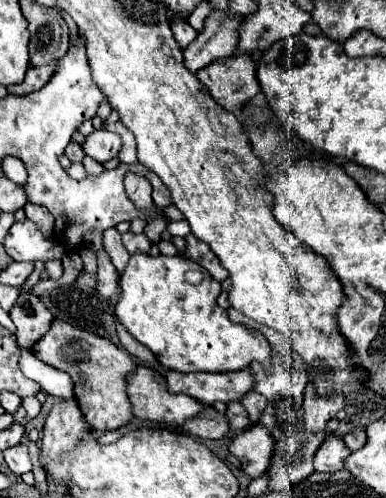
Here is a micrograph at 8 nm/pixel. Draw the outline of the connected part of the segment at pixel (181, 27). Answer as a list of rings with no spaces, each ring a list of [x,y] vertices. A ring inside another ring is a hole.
[[[174,21],[172,31],[174,31],[174,37],[176,37],[176,41],[178,41],[178,45],[182,49],[186,49],[186,45],[192,43],[196,39],[196,35],[198,35],[188,21]]]

